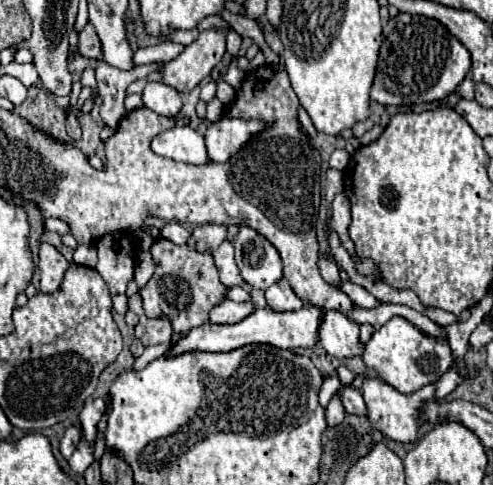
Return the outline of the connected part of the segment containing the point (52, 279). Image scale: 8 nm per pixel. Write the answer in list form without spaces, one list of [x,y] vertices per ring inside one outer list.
[[[39,243],[39,271],[41,271],[41,291],[51,293],[59,289],[63,271],[67,269],[67,259],[49,243]]]

